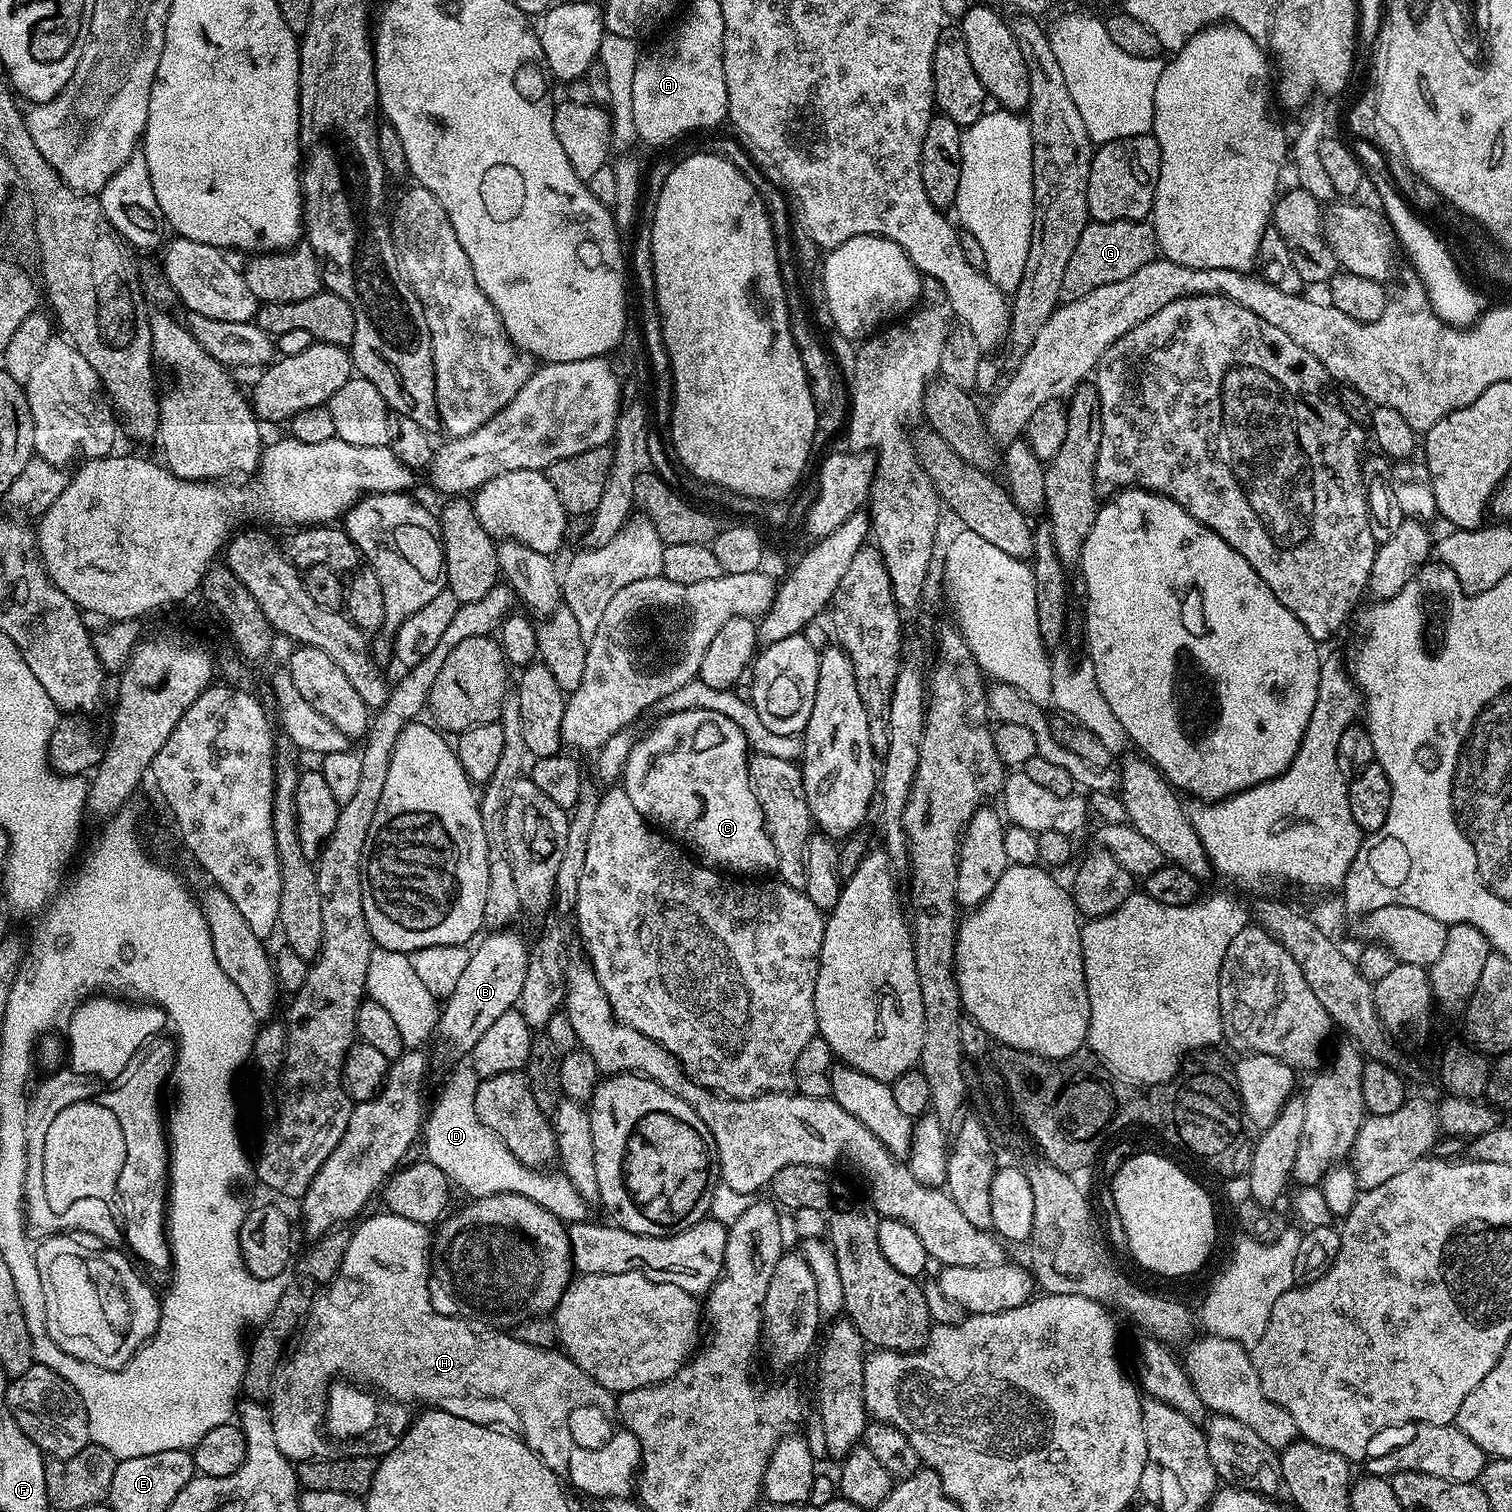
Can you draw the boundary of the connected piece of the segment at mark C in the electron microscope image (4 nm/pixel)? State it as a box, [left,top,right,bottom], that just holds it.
[622,708,776,872]

